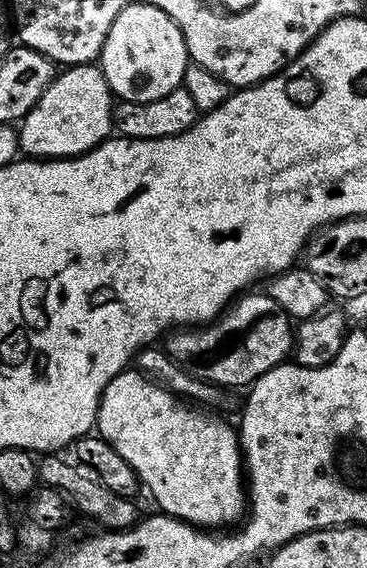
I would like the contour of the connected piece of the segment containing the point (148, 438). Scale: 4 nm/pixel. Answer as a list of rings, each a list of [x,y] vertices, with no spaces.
[[[140,370],[120,371],[107,389],[103,389],[101,404],[97,407],[95,431],[112,445],[127,465],[135,469],[144,490],[146,487],[153,494],[164,514],[202,529],[228,528],[246,514],[247,483],[243,478],[243,452],[238,432],[234,428],[232,431],[223,420],[212,419],[209,413],[172,395]]]

